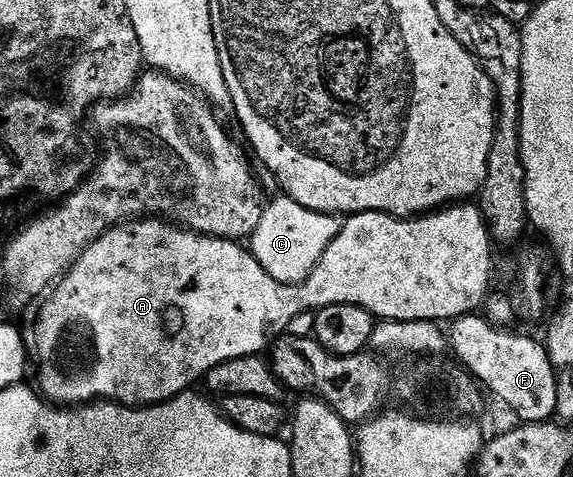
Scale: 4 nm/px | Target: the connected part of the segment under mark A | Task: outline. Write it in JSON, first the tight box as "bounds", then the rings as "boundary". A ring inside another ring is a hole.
{"bounds":[24,203,494,407],"boundary":[[[455,203],[449,207],[443,207],[433,213],[427,213],[417,217],[393,217],[391,213],[356,213],[345,218],[340,235],[336,239],[332,239],[332,243],[328,247],[328,251],[324,251],[324,255],[320,259],[320,263],[316,263],[316,267],[308,275],[308,279],[302,282],[301,285],[285,285],[280,283],[276,279],[272,279],[272,275],[268,275],[268,271],[264,271],[264,267],[260,267],[260,263],[254,258],[253,253],[249,248],[243,247],[237,241],[225,241],[222,237],[205,237],[203,233],[192,233],[189,229],[183,229],[181,227],[175,227],[173,224],[167,223],[162,219],[135,219],[129,223],[123,223],[121,225],[114,226],[113,229],[109,229],[107,233],[103,233],[102,236],[97,237],[87,249],[78,256],[77,261],[66,270],[64,276],[41,298],[40,304],[42,306],[38,309],[38,314],[34,317],[34,322],[30,326],[24,329],[24,338],[26,340],[26,356],[29,364],[32,366],[32,381],[36,386],[37,392],[41,394],[45,400],[49,401],[51,405],[57,405],[59,407],[77,407],[87,403],[117,403],[127,407],[149,407],[151,405],[161,405],[163,401],[170,401],[174,397],[178,397],[184,392],[187,392],[194,384],[201,382],[208,371],[212,371],[212,367],[220,367],[220,363],[228,363],[228,359],[240,359],[241,357],[257,357],[265,354],[269,350],[270,346],[283,336],[287,332],[286,329],[294,320],[297,319],[301,313],[309,314],[311,311],[317,311],[324,307],[332,307],[333,305],[355,305],[356,307],[364,307],[370,313],[374,314],[375,318],[382,321],[432,321],[435,323],[453,322],[455,319],[465,317],[473,314],[475,311],[483,308],[484,302],[491,292],[492,286],[490,286],[490,280],[494,277],[494,249],[492,244],[492,238],[490,230],[486,228],[486,221],[482,218],[482,210],[477,204],[474,203]]]}

